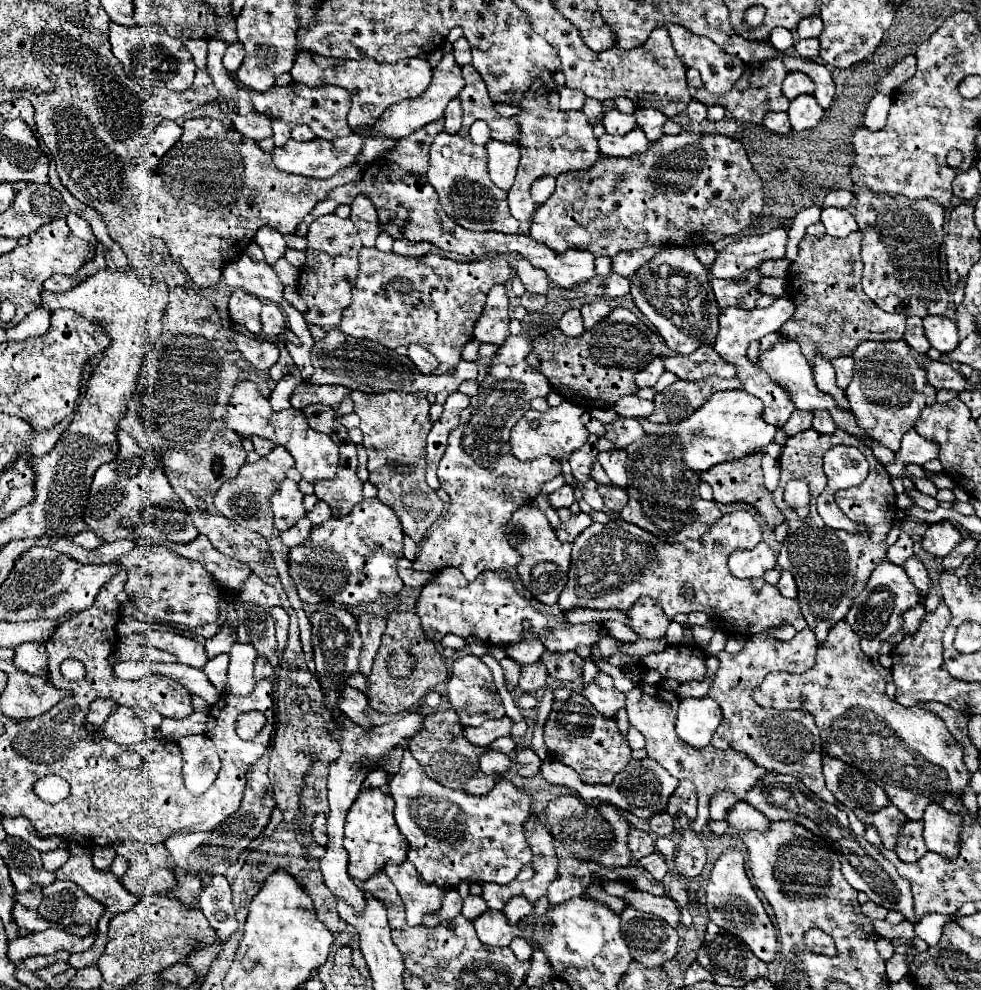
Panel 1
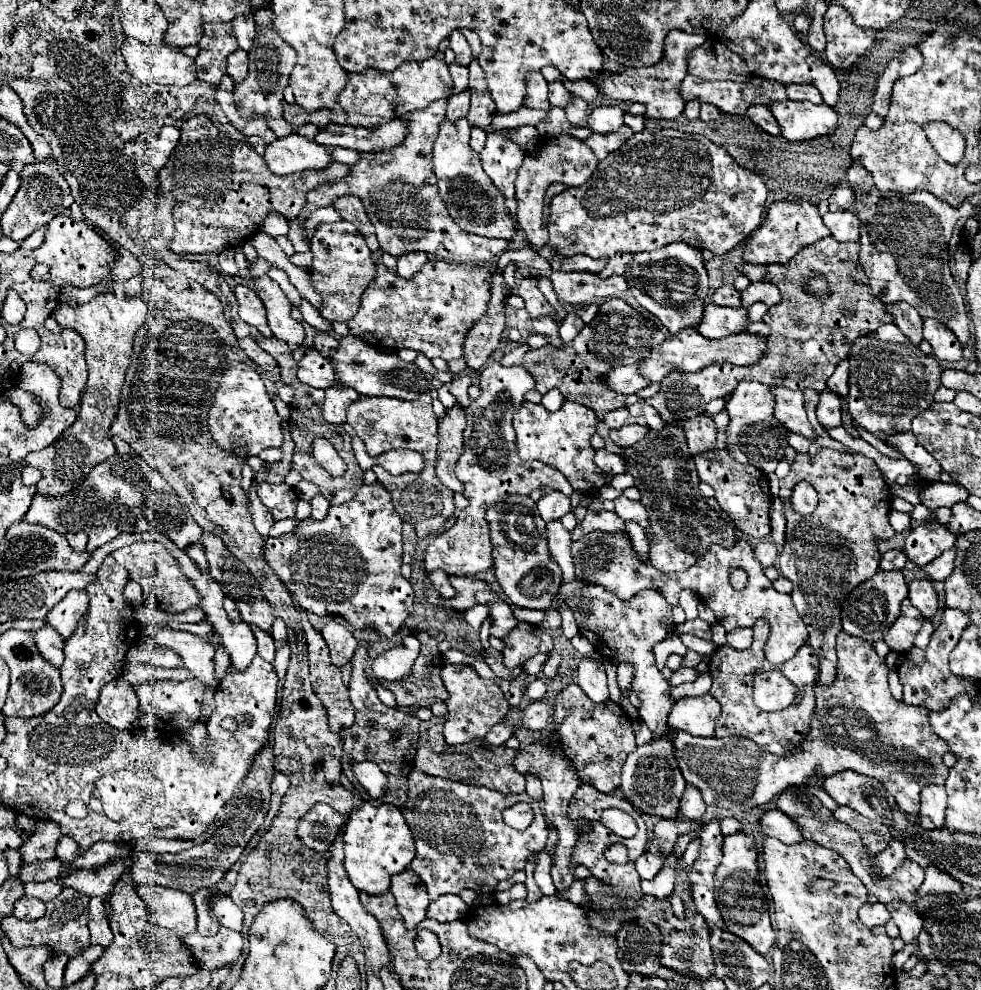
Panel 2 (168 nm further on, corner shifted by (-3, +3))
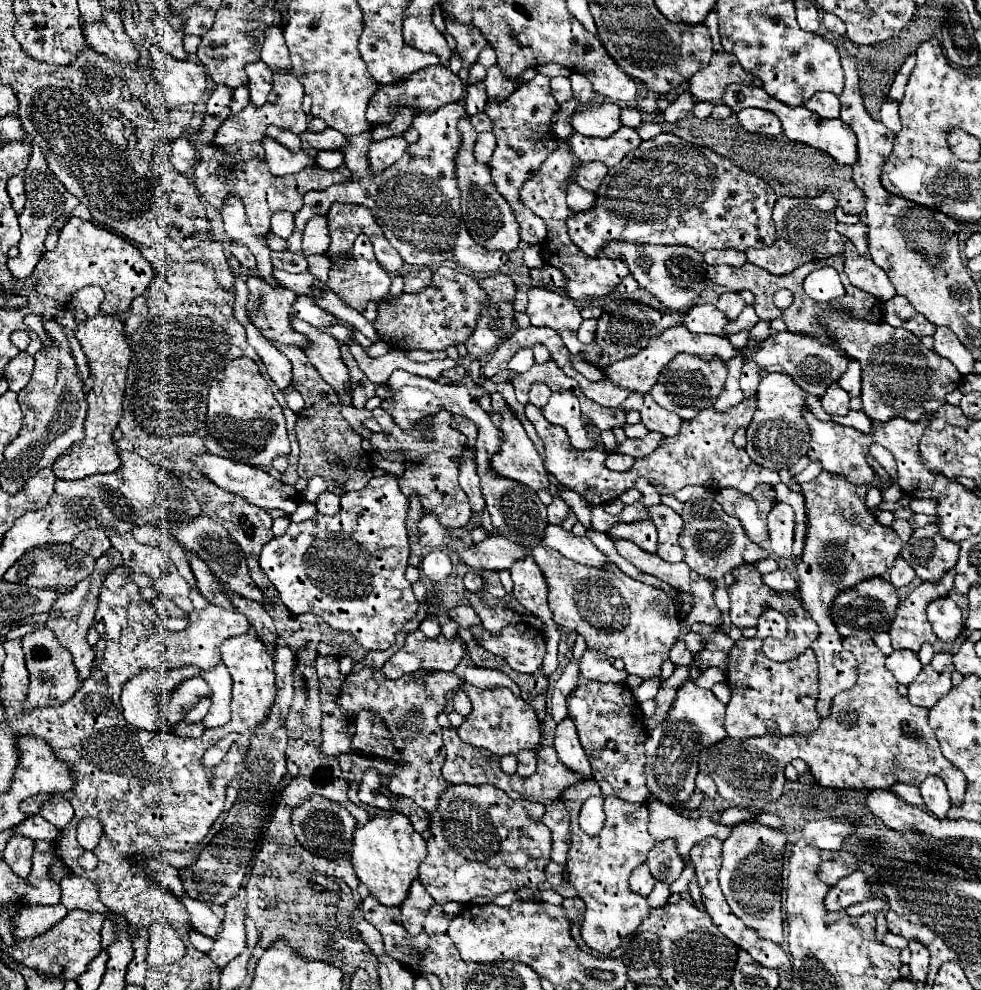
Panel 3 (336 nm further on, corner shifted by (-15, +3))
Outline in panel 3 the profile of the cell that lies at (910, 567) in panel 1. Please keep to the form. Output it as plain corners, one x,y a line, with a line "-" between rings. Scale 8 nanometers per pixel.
949,596
933,600
927,606
927,618
933,626
933,632
945,642
955,640
963,630
963,614

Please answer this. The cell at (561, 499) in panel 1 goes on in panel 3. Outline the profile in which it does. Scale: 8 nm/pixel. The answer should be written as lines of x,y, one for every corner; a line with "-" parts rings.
555,496
553,502
547,506
547,518
551,524
561,524
571,512
571,506
561,498
561,496

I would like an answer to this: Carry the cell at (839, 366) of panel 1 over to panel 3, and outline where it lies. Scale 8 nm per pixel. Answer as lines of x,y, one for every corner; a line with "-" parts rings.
853,360
847,368
847,372
837,380
837,384
851,397
861,395
861,366
857,360

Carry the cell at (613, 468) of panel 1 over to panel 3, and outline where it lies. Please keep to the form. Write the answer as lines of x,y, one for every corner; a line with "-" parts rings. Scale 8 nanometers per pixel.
609,454
607,460
605,460
607,468
611,468
611,470
615,470
615,472
625,472
625,470
629,470
629,468
633,466
633,462
635,462
635,458
631,458
631,456
627,456
627,454

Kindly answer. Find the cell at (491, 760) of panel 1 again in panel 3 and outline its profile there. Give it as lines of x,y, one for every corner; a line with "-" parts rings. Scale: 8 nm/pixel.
565,718
563,722
557,724
557,730
555,730
555,740
553,740
553,746
557,750
557,756
559,760
569,768
573,770
579,780
591,780
593,774
591,774
591,764
589,764
589,758
577,738
577,730
575,730
575,724
571,718

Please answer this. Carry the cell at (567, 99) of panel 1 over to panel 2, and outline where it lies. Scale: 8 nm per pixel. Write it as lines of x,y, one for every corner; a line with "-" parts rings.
559,80
549,82
549,104
565,108
569,102
571,102
571,92

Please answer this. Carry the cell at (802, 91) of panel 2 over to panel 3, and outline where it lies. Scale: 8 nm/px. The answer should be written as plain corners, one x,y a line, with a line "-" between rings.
827,92
813,94
809,100
803,102
803,106
813,110
815,114
821,114
823,118
839,118
839,98

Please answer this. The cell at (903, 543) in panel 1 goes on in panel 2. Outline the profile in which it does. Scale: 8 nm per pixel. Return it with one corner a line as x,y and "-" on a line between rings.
889,550
889,552
883,554
881,564
879,564
879,570
883,570
883,572
903,570
905,568
905,562
907,562
907,556
901,550

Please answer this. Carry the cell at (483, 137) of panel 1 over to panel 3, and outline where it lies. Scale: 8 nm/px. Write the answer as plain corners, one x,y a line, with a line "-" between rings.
481,132
477,136
477,142
475,142
475,158
479,162
487,164
491,154
493,154
493,150
495,150
495,136
491,132

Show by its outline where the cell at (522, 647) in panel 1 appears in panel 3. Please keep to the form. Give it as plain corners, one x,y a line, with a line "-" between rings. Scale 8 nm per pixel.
517,622
507,626
501,636
491,636
483,626
473,628
475,638
491,654
501,656
513,670
533,674
547,652
547,642
541,630
527,622

